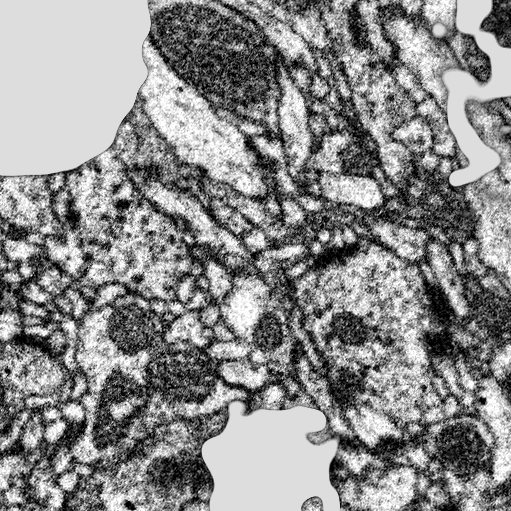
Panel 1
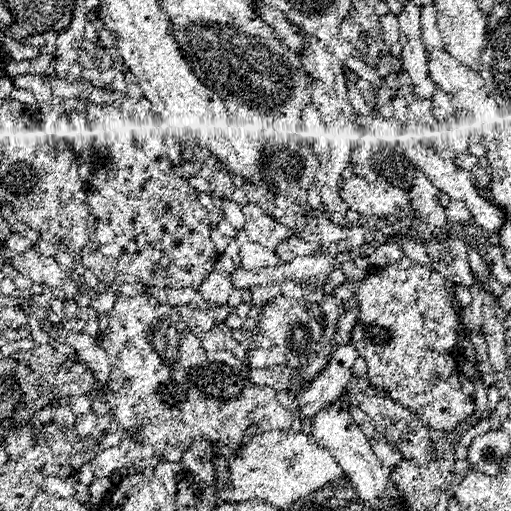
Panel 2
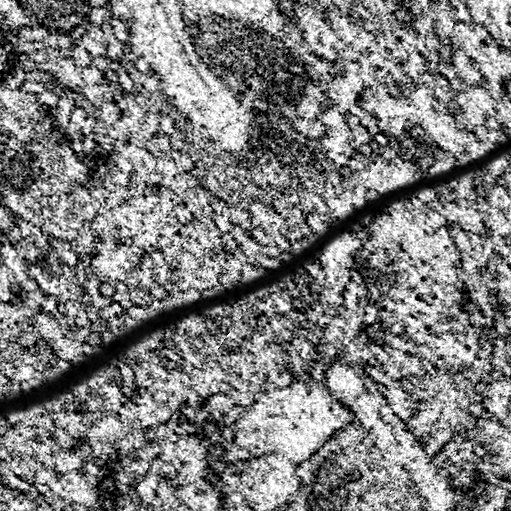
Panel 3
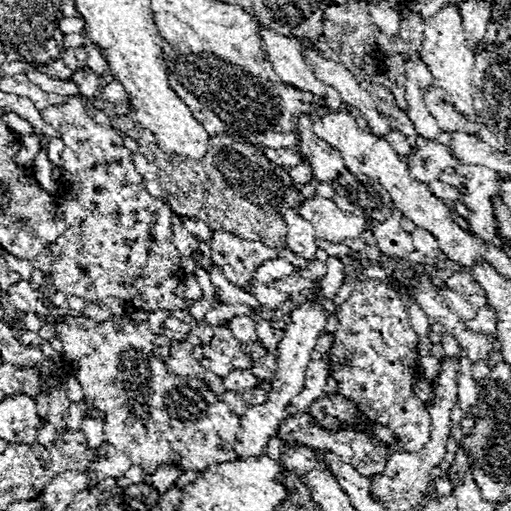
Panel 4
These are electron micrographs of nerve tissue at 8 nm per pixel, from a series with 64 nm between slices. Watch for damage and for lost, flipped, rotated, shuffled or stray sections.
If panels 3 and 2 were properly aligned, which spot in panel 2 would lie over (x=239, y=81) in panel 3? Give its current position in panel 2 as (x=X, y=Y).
(x=222, y=88)

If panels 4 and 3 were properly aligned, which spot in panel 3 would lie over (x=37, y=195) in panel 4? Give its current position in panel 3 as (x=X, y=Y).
(x=71, y=170)

